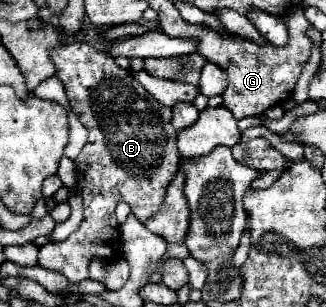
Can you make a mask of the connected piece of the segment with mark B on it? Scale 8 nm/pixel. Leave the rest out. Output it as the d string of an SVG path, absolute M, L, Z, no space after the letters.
M70 42L70 44L60 44L50 50L50 58L56 66L56 76L64 84L68 102L72 112L78 116L78 120L84 124L88 130L88 144L84 150L78 154L76 168L78 168L78 186L80 186L80 196L84 202L84 218L80 228L70 234L64 242L56 244L44 244L38 252L38 264L42 268L60 272L70 284L78 284L82 280L88 280L88 266L92 258L104 258L104 260L114 260L120 253L119 224L115 216L116 204L120 200L128 202L132 208L132 214L144 222L158 210L162 204L162 194L170 180L178 172L178 148L176 148L176 130L170 124L172 118L172 108L158 106L154 98L142 88L142 84L136 82L136 78L130 76L128 70L122 70L114 64L114 58L106 52L100 52L92 48L90 44L84 42Z

